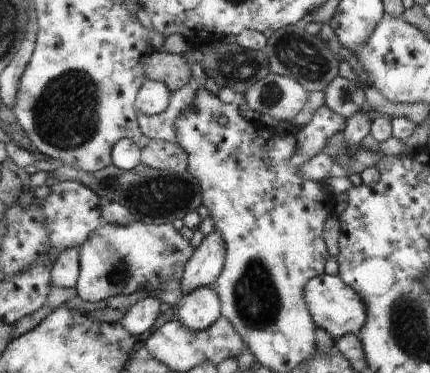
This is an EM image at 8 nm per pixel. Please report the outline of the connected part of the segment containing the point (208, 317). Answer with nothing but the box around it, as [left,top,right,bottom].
[177,286,222,331]

